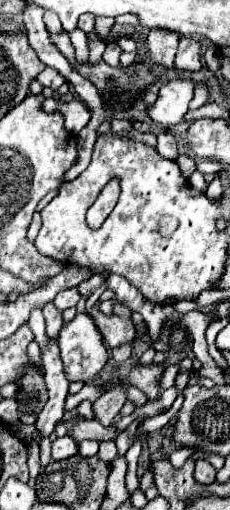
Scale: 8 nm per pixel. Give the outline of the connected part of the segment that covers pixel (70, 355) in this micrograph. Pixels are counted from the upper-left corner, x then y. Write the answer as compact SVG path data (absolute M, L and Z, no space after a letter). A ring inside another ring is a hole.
M76 313L70 323L64 323L58 335L60 357L68 381L90 381L108 361L108 353L94 321L86 313Z

